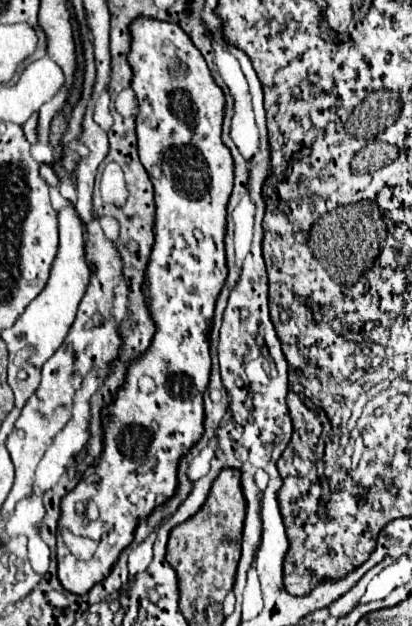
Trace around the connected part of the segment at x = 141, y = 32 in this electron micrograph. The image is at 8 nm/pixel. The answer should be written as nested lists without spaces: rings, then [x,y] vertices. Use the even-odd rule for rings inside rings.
[[[136,18],[132,24],[130,24],[130,32],[132,32],[132,48],[130,48],[130,56],[128,56],[128,62],[132,66],[132,72],[134,72],[134,78],[132,78],[132,90],[140,102],[140,112],[136,116],[136,134],[138,134],[138,154],[140,154],[140,160],[146,162],[150,168],[152,164],[160,164],[162,166],[162,176],[160,180],[154,180],[154,192],[156,192],[156,226],[154,226],[154,232],[156,232],[156,242],[154,242],[154,248],[152,248],[152,254],[150,254],[150,264],[146,268],[146,284],[144,284],[144,292],[146,292],[146,300],[148,300],[148,308],[150,308],[150,314],[156,322],[156,334],[152,338],[152,346],[148,348],[148,352],[136,360],[132,360],[130,364],[130,370],[126,374],[126,384],[124,388],[118,392],[116,400],[112,406],[108,406],[104,410],[104,452],[98,460],[98,466],[90,466],[80,484],[68,492],[64,498],[62,498],[62,516],[60,516],[60,528],[66,528],[70,530],[72,534],[76,536],[88,536],[92,538],[94,542],[98,542],[98,548],[94,552],[94,556],[90,560],[78,560],[70,550],[68,546],[64,544],[64,540],[60,538],[58,540],[58,578],[62,582],[62,586],[72,592],[72,594],[88,594],[92,586],[96,586],[98,582],[102,582],[108,572],[112,570],[112,566],[116,566],[118,562],[118,556],[124,548],[128,548],[132,542],[134,542],[134,532],[138,528],[138,524],[142,520],[146,520],[158,506],[162,506],[164,502],[168,502],[176,488],[178,488],[178,464],[182,460],[182,456],[202,438],[204,434],[204,390],[208,388],[208,382],[210,382],[210,370],[212,370],[212,362],[210,362],[210,342],[208,342],[208,330],[210,330],[210,320],[214,316],[214,308],[216,308],[216,300],[218,300],[218,294],[222,292],[224,288],[224,282],[226,282],[226,276],[228,276],[228,266],[226,266],[226,248],[224,248],[224,236],[226,236],[226,208],[228,208],[228,200],[230,200],[230,194],[232,194],[232,188],[234,188],[234,160],[232,160],[232,154],[228,150],[228,146],[222,142],[222,120],[224,120],[224,112],[226,112],[226,96],[222,92],[222,88],[214,82],[212,74],[210,74],[210,68],[206,64],[206,60],[202,58],[202,54],[198,52],[198,48],[192,44],[192,40],[184,34],[184,30],[178,26],[178,24],[170,24],[170,22],[160,22],[160,20],[152,20],[152,18]],[[142,376],[150,376],[154,382],[156,382],[156,388],[154,392],[146,394],[138,388],[138,380]],[[82,502],[82,504],[88,504],[88,502],[96,502],[98,504],[98,510],[100,510],[100,516],[98,520],[88,520],[86,514],[78,514],[76,512],[76,504]]]

